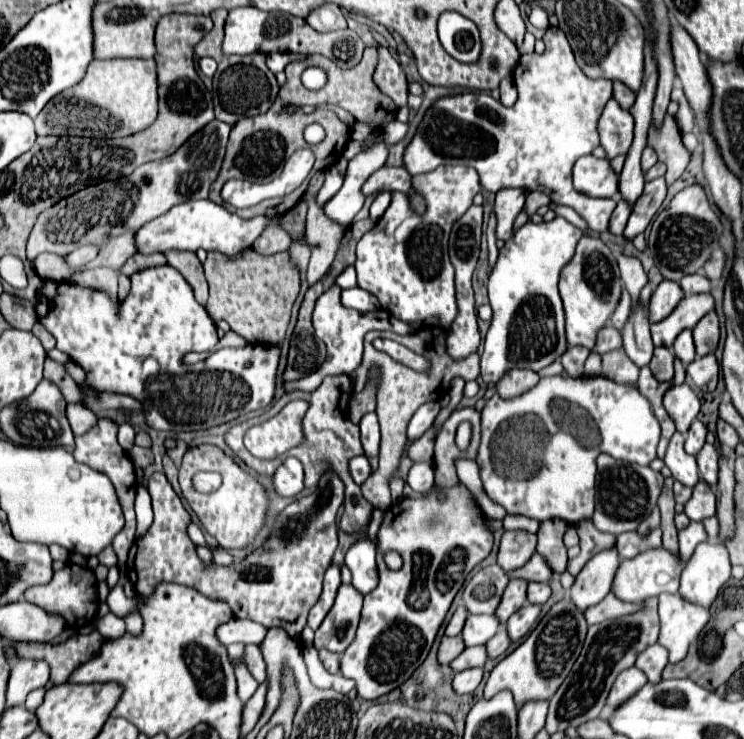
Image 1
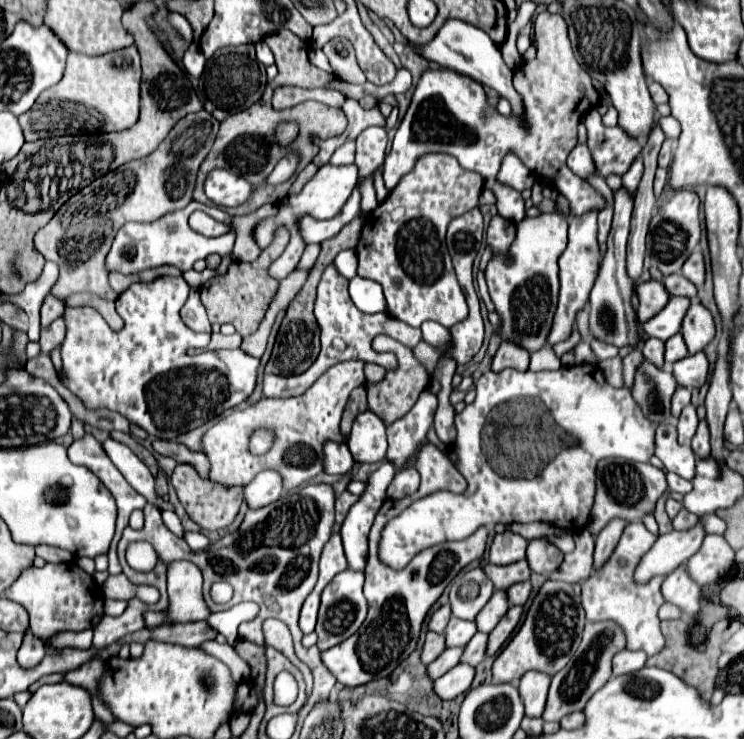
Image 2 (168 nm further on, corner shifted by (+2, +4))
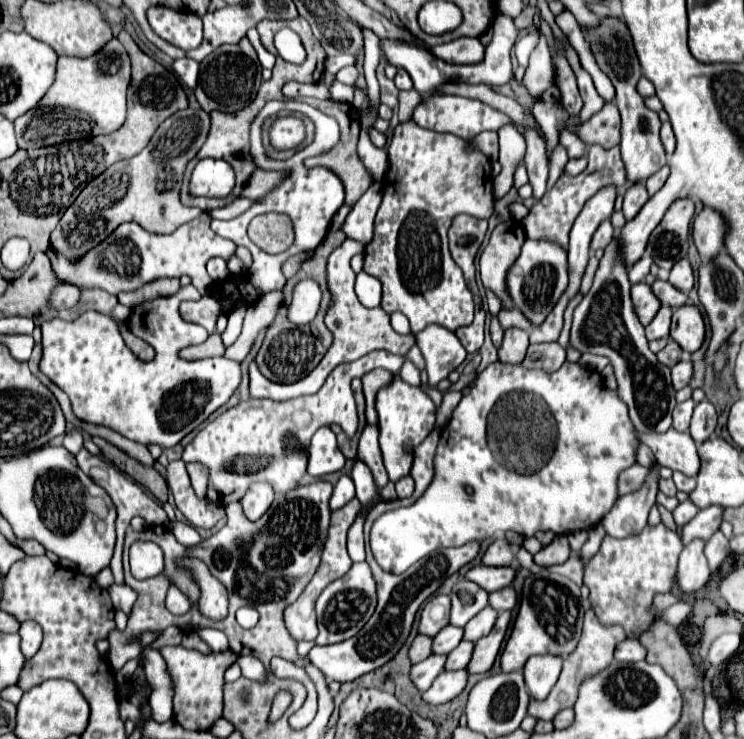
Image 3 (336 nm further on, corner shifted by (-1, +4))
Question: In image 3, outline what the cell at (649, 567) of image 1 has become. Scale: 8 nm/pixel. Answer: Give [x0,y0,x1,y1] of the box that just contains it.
[683,505,723,545]

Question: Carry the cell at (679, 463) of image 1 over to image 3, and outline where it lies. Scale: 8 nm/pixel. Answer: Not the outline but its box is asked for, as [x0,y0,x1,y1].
[637,427,699,477]

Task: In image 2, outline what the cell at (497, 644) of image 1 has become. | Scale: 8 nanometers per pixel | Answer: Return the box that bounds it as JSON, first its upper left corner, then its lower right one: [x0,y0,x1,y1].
[462,633,488,667]

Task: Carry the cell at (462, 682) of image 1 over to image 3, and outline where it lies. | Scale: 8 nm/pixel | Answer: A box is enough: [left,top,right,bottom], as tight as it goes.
[423,669,467,705]

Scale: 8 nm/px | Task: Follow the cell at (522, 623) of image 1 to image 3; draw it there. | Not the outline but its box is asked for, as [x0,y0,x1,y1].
[467,611,511,673]

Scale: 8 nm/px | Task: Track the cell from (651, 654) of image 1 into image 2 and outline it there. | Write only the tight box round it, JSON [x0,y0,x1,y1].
[580,521,666,657]

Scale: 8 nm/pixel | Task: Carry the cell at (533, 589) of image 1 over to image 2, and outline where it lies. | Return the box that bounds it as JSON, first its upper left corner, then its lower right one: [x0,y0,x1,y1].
[508,581,532,605]

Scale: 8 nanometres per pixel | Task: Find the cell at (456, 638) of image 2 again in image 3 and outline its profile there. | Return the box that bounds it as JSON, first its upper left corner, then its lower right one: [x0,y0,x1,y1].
[433,625,463,655]

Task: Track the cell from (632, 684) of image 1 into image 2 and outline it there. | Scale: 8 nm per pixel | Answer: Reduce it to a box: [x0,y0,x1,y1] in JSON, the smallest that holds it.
[614,651,646,675]

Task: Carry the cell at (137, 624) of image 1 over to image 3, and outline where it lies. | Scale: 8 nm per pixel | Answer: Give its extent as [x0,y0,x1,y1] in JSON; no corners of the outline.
[143,649,173,723]

